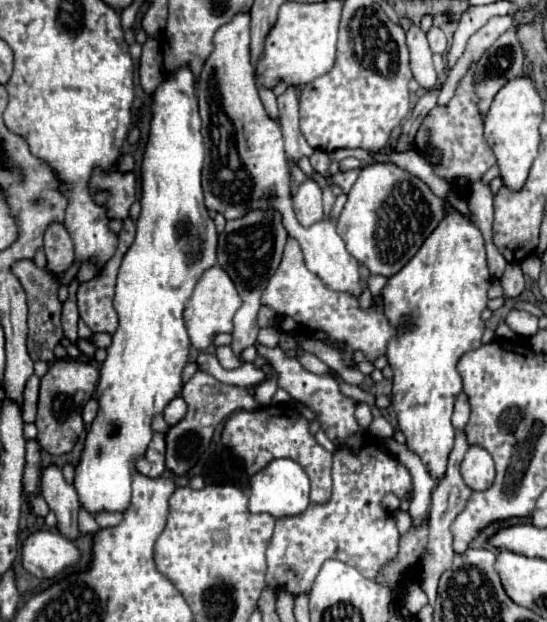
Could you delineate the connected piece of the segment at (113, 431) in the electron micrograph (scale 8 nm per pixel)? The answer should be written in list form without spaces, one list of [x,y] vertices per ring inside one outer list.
[[[180,68],[154,90],[152,112],[150,138],[142,162],[142,212],[136,220],[136,238],[122,260],[116,282],[114,308],[118,312],[120,326],[108,346],[108,358],[100,368],[100,382],[96,390],[100,408],[86,434],[84,450],[74,472],[74,488],[78,492],[80,506],[92,516],[100,512],[126,512],[130,506],[130,486],[136,462],[146,454],[154,436],[152,420],[156,414],[162,414],[166,404],[182,390],[182,368],[186,366],[190,352],[190,338],[184,324],[186,302],[192,298],[192,290],[200,276],[216,264],[218,234],[204,206],[200,188],[204,144],[200,134],[194,76],[188,68]]]

